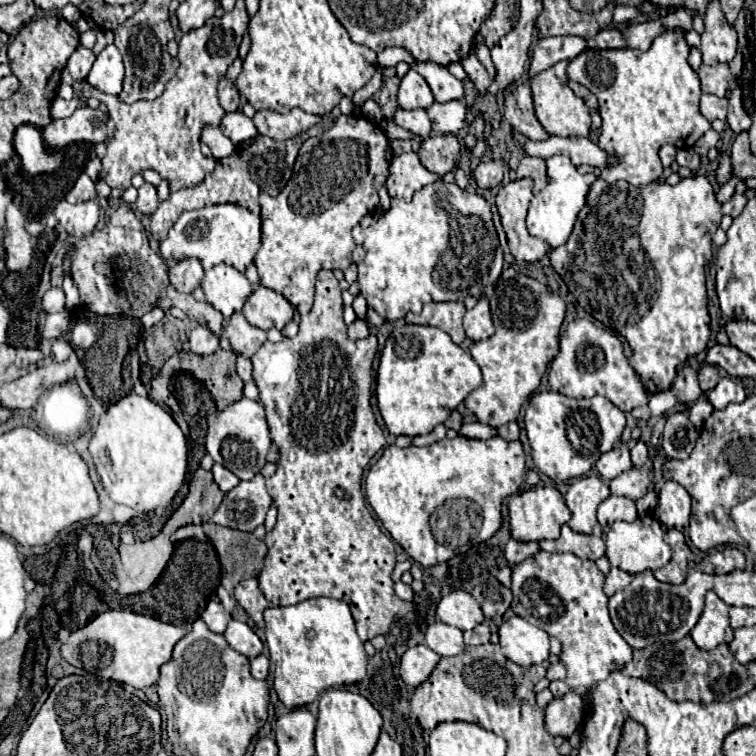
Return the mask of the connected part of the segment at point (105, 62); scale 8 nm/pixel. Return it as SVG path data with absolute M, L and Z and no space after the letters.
M114 45L104 47L104 51L96 57L86 81L108 95L118 95L122 91L122 81L124 81L124 65L122 65L122 55L116 51Z

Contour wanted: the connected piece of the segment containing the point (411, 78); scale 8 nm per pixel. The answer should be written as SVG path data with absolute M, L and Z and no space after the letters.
M410 69L404 77L402 77L402 83L400 83L400 89L398 89L398 105L404 107L404 109L426 109L434 103L434 97L432 97L432 91L426 83L426 79L416 73L414 69Z

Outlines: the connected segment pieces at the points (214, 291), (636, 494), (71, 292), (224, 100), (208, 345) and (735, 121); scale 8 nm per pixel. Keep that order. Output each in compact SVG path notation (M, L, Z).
M220 263L204 271L202 291L214 309L218 309L224 317L230 317L234 311L242 311L244 299L248 299L254 287L240 271Z
M636 467L624 471L622 475L618 475L616 479L610 481L612 495L622 495L622 497L628 497L632 501L644 497L648 487L650 487L648 473L642 469L636 469Z
M65 276L62 289L66 296L66 308L71 310L80 304L80 295L71 276Z
M228 79L220 81L218 97L220 97L220 105L224 107L226 113L232 113L232 111L240 109L240 95L238 95L236 87L232 85L232 81L228 81Z
M198 325L190 331L188 337L188 347L192 353L196 355L212 355L218 349L220 339L216 335L212 335L212 331L208 331L208 327Z
M740 87L732 89L730 93L730 107L728 107L728 125L732 127L734 133L740 133L740 131L748 131L750 125L752 125L752 119L750 115L744 111L742 107L742 93L740 93Z

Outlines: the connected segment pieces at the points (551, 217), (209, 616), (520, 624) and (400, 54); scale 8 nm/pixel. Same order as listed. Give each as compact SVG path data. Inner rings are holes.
M566 155L548 157L546 167L548 167L548 185L532 197L526 225L528 225L530 235L548 241L550 247L560 247L568 241L568 235L572 233L572 227L576 223L576 215L578 215L580 207L584 207L588 187L592 185L596 175L594 173L590 173L590 175L578 173Z
M210 601L208 607L202 613L202 619L204 619L204 623L208 625L210 631L222 633L226 629L228 621L230 621L230 613L222 607L220 601Z
M518 615L506 619L500 625L498 635L504 655L522 667L544 663L550 655L548 633L536 625L530 625L526 619Z
M388 47L382 53L378 53L378 65L380 67L394 67L400 61L406 61L408 65L412 65L414 57L404 47Z

